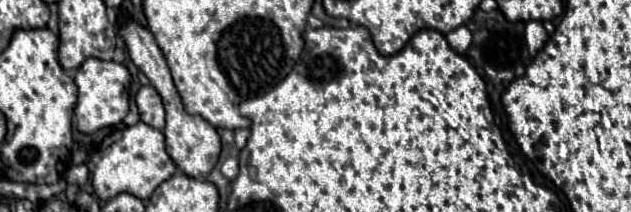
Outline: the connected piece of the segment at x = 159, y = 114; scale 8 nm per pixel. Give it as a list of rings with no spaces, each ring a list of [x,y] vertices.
[[[145,85],[139,89],[135,99],[137,99],[141,121],[155,129],[163,129],[165,127],[165,109],[163,109],[163,101],[159,93],[151,85]]]

